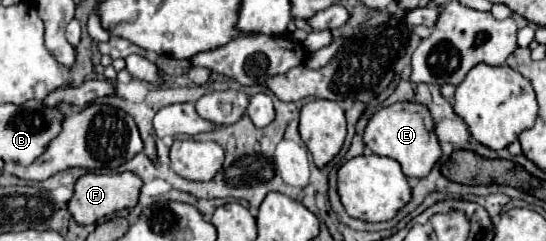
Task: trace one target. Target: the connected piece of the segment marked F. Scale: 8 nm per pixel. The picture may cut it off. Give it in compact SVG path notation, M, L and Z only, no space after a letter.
M125 171L125 173L119 173L119 175L87 173L87 175L79 177L79 181L75 183L75 195L69 201L69 213L75 217L75 221L79 225L97 223L101 217L107 217L115 211L135 207L137 201L139 201L141 187L143 187L143 181L137 175L133 175L131 171Z

